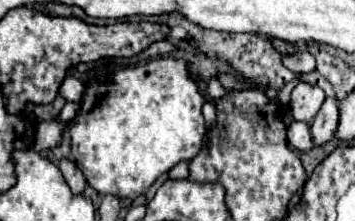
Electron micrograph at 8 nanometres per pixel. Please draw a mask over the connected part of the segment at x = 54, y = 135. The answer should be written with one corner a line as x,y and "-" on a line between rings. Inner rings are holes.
67,103
61,113
55,119
49,121
41,121
35,129
35,141
33,141
33,149
37,153
45,151
45,149
53,149
61,145
63,139
63,131
75,121
75,115
79,113
79,105
77,103

